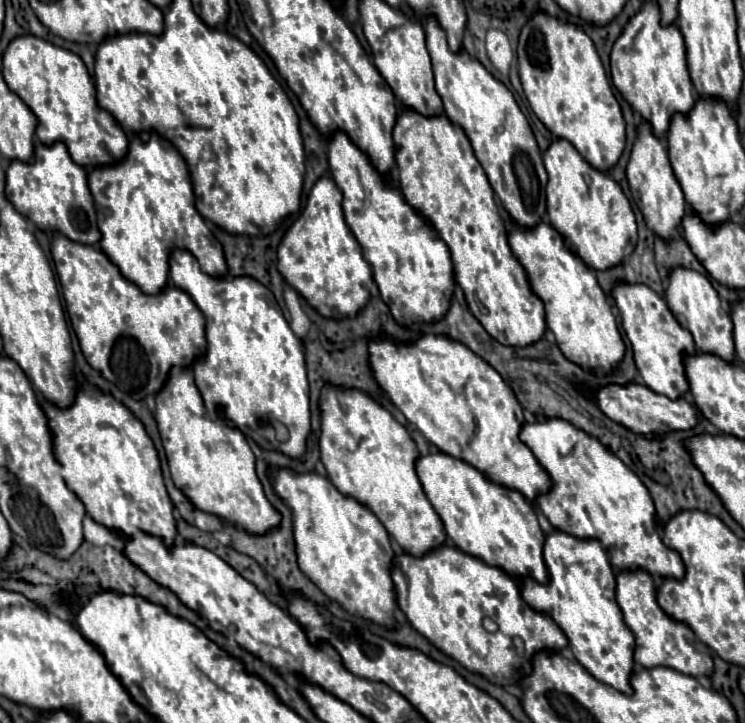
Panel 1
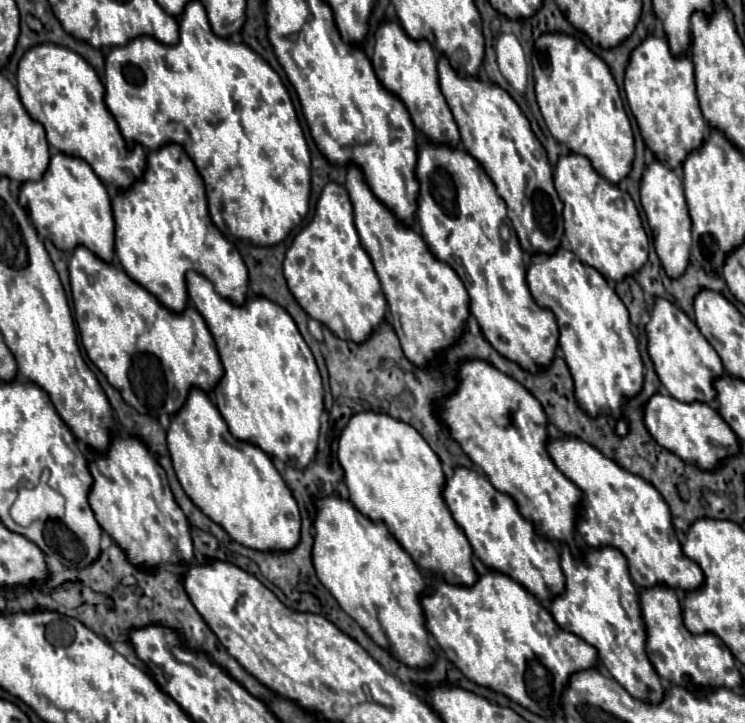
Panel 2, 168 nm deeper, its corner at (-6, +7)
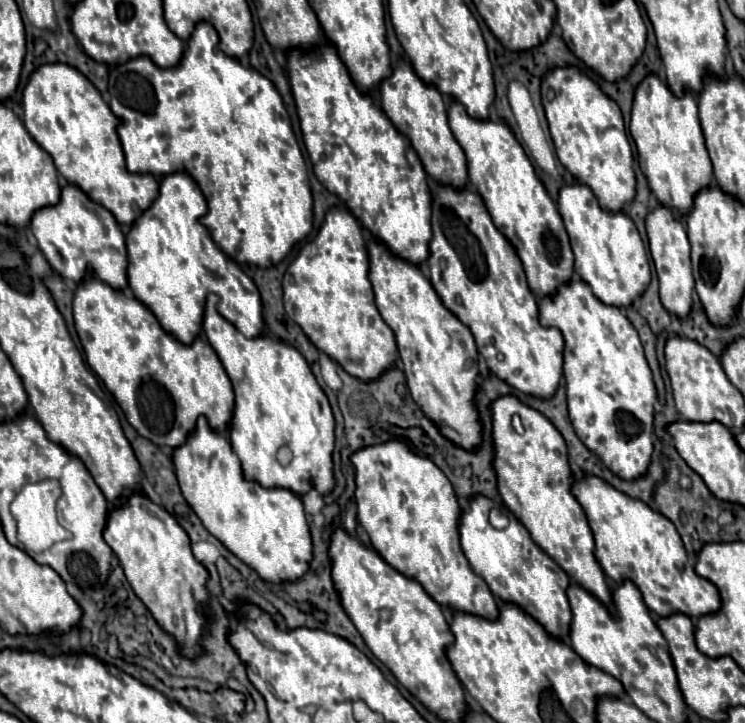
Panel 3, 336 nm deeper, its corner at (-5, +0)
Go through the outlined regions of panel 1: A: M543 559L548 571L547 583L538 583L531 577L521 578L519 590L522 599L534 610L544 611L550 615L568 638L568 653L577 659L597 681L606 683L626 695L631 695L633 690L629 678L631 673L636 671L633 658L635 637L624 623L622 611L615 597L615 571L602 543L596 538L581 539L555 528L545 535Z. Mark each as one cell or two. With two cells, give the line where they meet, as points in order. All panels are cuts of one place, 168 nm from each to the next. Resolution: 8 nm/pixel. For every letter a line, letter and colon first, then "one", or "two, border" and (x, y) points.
A: one

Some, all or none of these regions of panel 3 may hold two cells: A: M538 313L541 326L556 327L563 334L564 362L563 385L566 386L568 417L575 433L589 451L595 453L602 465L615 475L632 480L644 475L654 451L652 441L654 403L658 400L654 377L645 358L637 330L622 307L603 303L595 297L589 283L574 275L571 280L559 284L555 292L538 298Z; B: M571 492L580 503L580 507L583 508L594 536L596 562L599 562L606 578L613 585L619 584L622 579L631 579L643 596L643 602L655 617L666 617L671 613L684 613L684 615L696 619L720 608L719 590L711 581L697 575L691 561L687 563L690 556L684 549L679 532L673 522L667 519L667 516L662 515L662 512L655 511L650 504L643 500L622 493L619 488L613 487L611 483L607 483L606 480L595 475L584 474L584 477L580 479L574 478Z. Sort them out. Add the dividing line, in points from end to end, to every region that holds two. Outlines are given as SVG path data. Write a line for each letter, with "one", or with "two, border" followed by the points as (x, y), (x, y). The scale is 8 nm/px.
A: one
B: one

